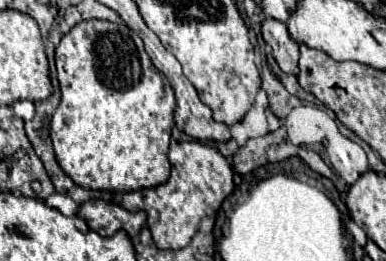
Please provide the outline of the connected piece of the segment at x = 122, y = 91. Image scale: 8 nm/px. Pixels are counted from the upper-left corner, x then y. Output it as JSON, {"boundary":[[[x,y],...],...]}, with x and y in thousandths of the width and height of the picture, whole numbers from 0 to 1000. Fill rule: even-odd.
{"boundary":[[[231,73],[158,149],[142,241],[158,395],[132,456],[132,540],[153,640],[215,724],[329,739],[422,709],[443,670],[433,571],[456,387],[451,349],[427,349],[422,287],[396,257],[370,157],[324,88]]]}

